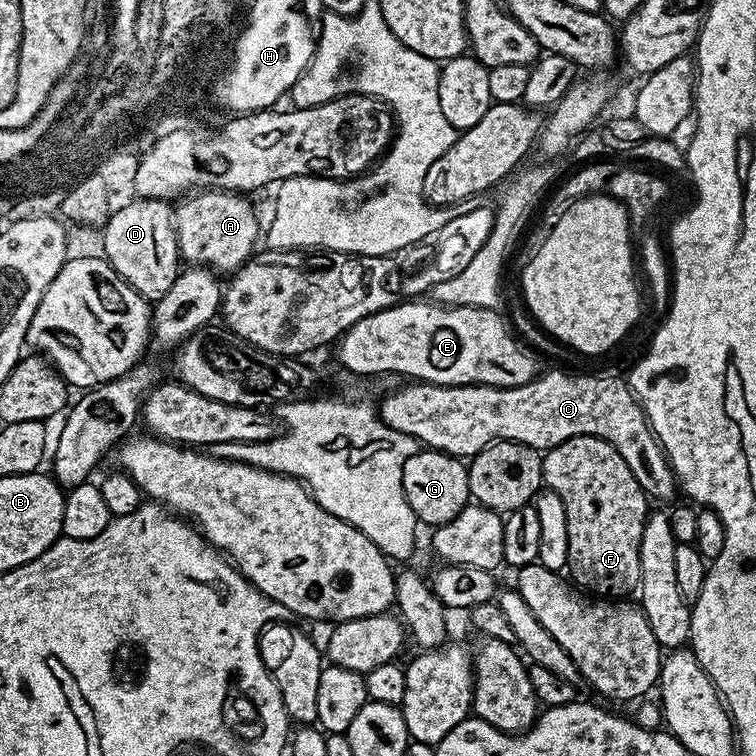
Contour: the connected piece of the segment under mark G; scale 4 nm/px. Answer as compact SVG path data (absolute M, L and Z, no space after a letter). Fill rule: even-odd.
M418 450L406 458L406 466L402 466L402 490L406 494L406 502L410 502L410 510L414 510L421 525L439 526L450 522L458 518L458 514L470 503L465 461L447 456L445 452Z

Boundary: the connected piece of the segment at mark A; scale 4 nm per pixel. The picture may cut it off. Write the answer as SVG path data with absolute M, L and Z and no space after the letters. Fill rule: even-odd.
M200 190L185 195L179 201L181 204L174 208L181 257L189 265L211 268L220 274L234 273L251 260L258 248L256 239L262 236L262 220L260 224L248 200L251 199L247 195L219 190Z

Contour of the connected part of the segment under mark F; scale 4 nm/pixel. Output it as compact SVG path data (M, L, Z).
M575 436L557 448L547 449L542 459L544 484L551 492L558 494L566 506L567 575L581 589L600 598L624 598L627 592L635 593L640 582L642 530L650 515L650 498L634 478L630 466L626 466L622 454L618 454L612 444L599 440L597 436Z

